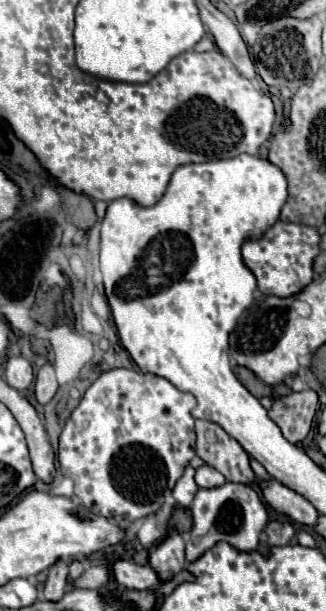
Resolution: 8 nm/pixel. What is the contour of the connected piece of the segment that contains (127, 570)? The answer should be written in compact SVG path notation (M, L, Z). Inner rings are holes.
M116 559L112 563L112 577L116 583L128 587L128 589L154 589L162 595L170 595L176 585L182 581L194 581L194 577L188 571L178 573L168 583L158 583L156 573L148 565L136 565L132 559Z

